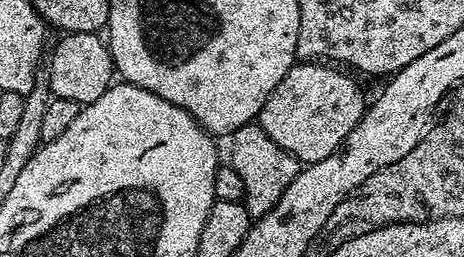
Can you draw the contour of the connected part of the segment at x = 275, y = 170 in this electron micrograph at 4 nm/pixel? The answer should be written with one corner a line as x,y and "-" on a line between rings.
253,122
242,126
237,132
231,133
232,140
232,159
230,165
237,172
238,177
242,178
242,185
245,187
242,203
249,216
259,218
267,214
286,194
286,186
294,182
294,178
300,173
302,167
299,160
296,160
278,142
270,139
270,134
262,130
259,122

